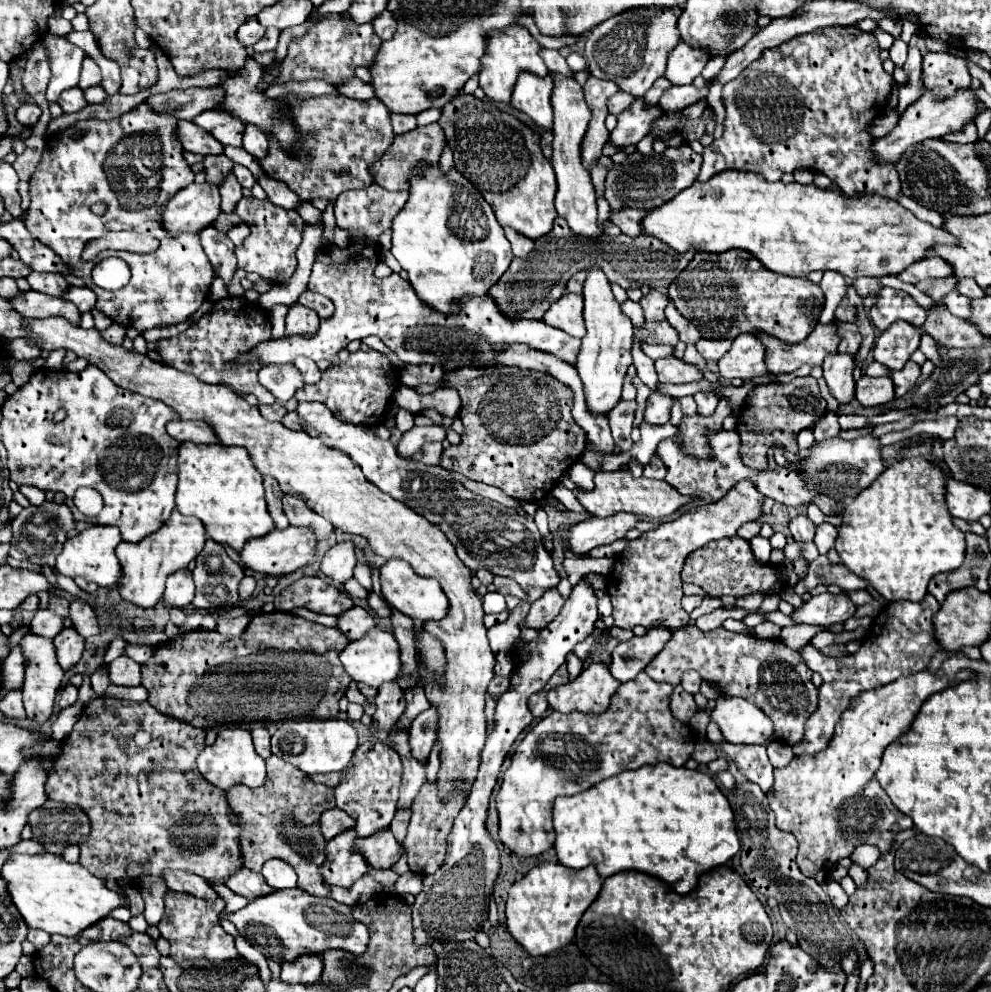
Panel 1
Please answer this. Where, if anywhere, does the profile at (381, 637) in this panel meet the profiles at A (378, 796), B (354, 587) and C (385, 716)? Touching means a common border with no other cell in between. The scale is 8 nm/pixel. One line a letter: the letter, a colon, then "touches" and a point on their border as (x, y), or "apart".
A: apart
B: apart
C: touches (386, 682)

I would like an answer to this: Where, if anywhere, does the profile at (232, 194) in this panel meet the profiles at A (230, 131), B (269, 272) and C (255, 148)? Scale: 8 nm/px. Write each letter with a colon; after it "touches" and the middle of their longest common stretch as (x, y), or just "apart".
A: apart
B: touches (237, 204)
C: apart

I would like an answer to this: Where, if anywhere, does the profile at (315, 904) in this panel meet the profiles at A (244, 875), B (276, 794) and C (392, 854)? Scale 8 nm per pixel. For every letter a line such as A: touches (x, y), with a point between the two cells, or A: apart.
A: touches (261, 896)
B: touches (309, 893)
C: apart

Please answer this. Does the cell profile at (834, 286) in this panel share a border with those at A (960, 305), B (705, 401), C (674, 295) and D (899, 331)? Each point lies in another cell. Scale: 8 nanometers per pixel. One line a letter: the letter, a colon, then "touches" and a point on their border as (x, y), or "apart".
A: apart
B: apart
C: touches (823, 303)
D: apart

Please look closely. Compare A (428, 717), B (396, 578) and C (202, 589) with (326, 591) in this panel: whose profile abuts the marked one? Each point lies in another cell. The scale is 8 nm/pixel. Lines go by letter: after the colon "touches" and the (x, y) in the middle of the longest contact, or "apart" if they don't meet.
A: apart
B: apart
C: apart

